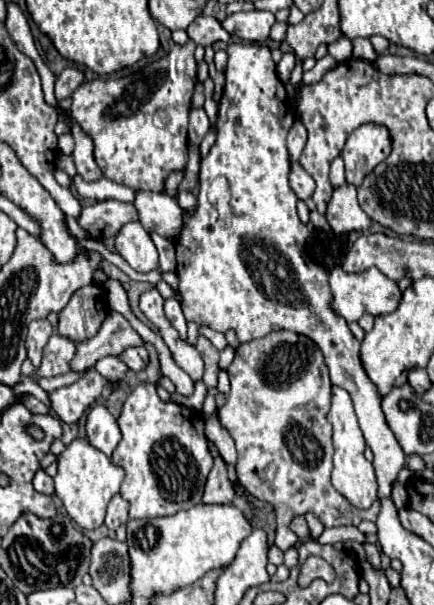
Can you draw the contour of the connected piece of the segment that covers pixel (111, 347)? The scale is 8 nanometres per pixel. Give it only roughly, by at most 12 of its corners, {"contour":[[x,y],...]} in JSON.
{"contour":[[110,311],[92,339],[76,345],[70,371],[144,345],[122,313]]}

